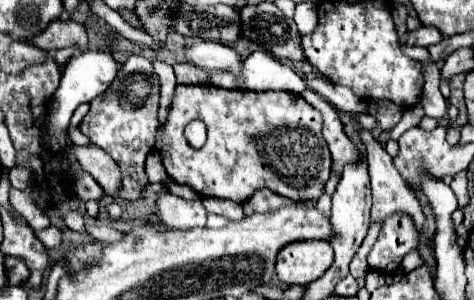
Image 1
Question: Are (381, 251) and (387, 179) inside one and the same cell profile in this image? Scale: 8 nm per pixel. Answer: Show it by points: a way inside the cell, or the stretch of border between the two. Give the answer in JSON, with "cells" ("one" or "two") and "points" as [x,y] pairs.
{"cells":"two","points":[[382,222],[387,217],[389,217],[389,215],[392,214],[407,214],[412,219],[415,229],[418,231],[418,234],[420,236]]}

